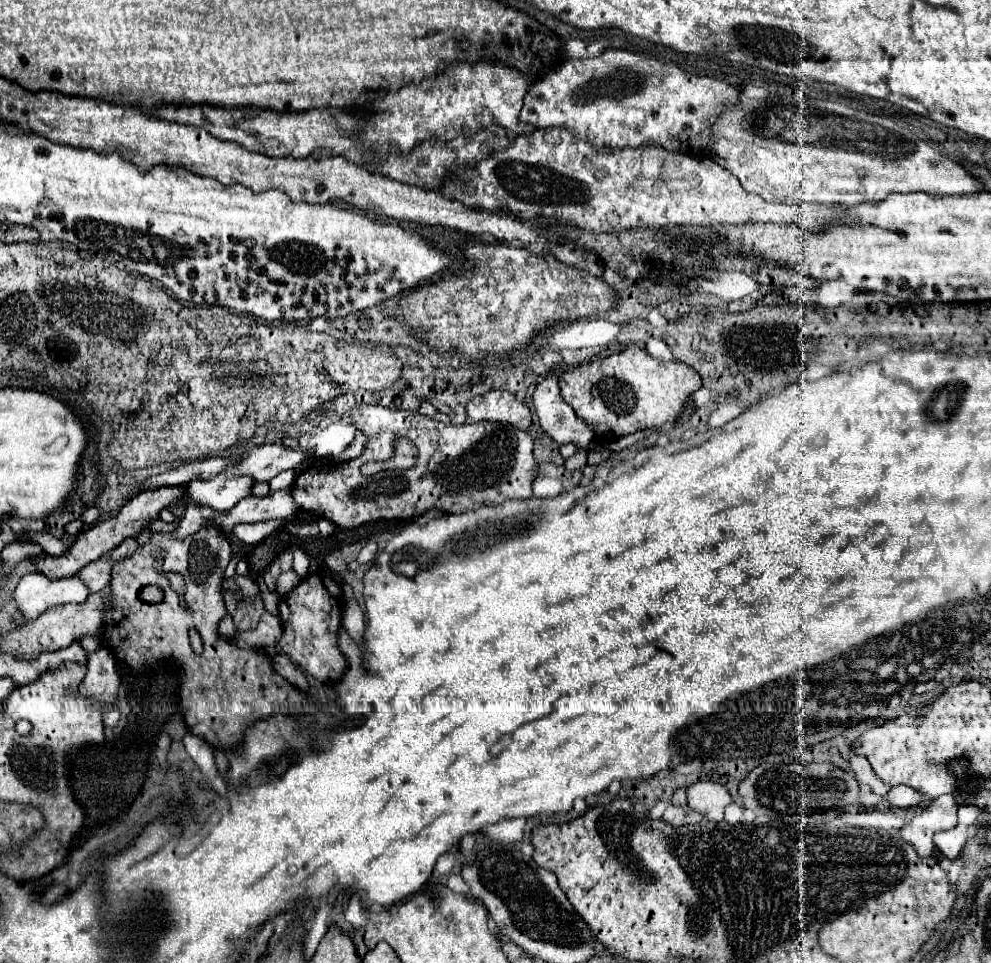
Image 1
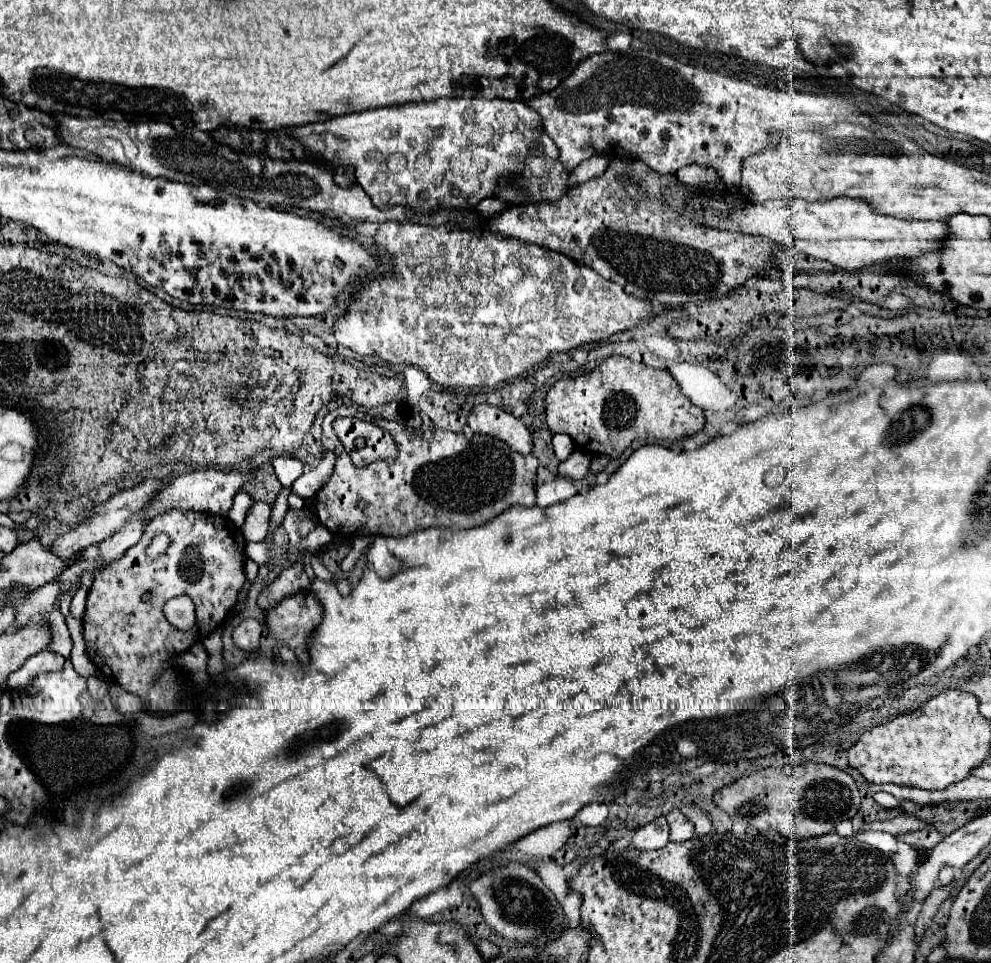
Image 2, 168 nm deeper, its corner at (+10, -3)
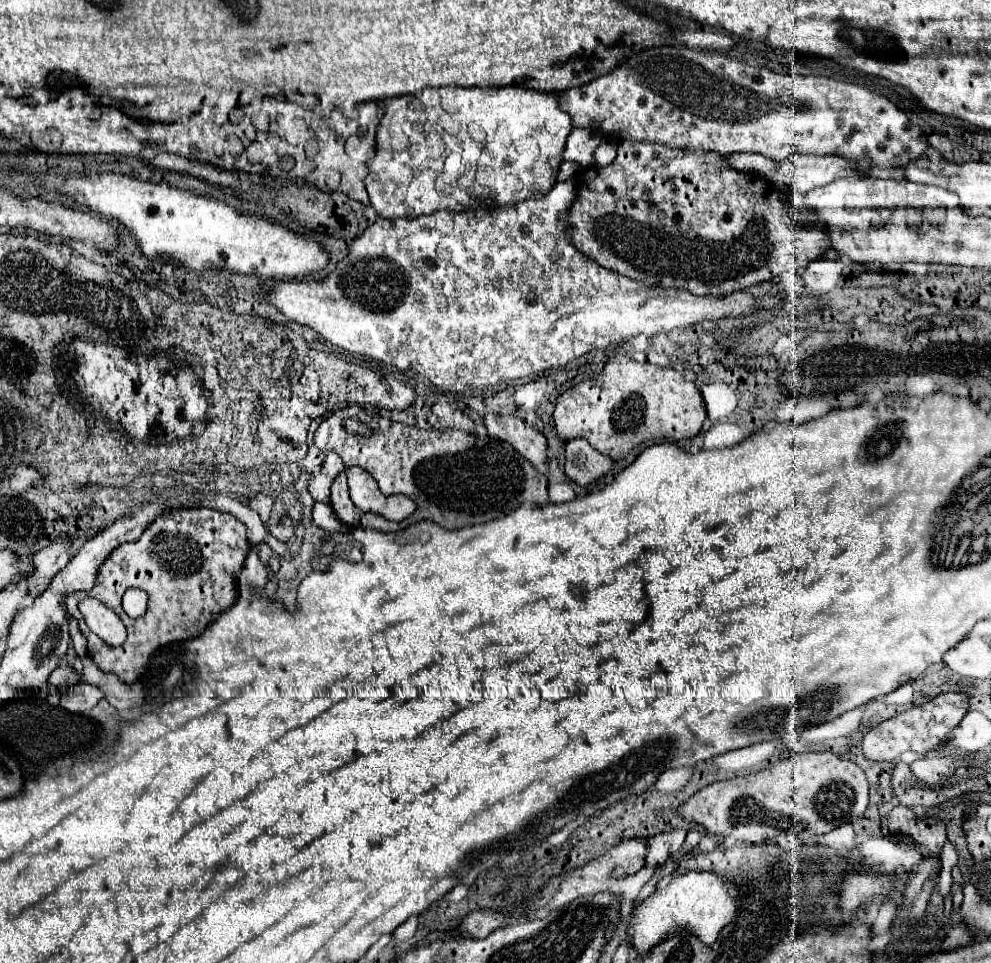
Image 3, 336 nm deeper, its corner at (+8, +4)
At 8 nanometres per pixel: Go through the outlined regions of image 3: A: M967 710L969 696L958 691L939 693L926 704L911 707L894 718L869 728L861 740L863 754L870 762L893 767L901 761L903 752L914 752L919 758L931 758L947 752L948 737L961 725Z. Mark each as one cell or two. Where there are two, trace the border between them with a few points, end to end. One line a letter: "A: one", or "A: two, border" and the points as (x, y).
A: one

